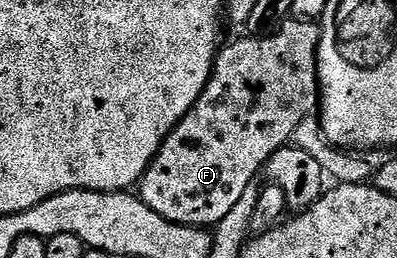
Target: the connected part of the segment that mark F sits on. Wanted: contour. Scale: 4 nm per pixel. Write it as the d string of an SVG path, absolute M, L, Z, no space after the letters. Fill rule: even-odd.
M290 18L289 22L284 23L272 33L266 33L260 37L244 37L245 39L237 39L233 44L222 46L217 56L217 61L213 69L213 76L209 78L209 84L205 87L205 91L199 97L190 111L185 114L185 119L174 129L165 139L164 145L159 149L159 153L153 158L145 176L141 178L139 184L139 194L142 201L151 209L155 209L155 213L159 213L163 217L167 217L172 223L182 223L188 227L212 228L219 221L223 221L223 217L227 217L227 213L231 213L231 209L235 209L239 197L243 197L247 185L251 185L262 174L265 163L272 155L286 146L290 142L289 139L301 127L301 122L308 117L309 114L316 112L319 107L319 92L321 83L317 80L317 50L320 47L321 29L316 22Z

